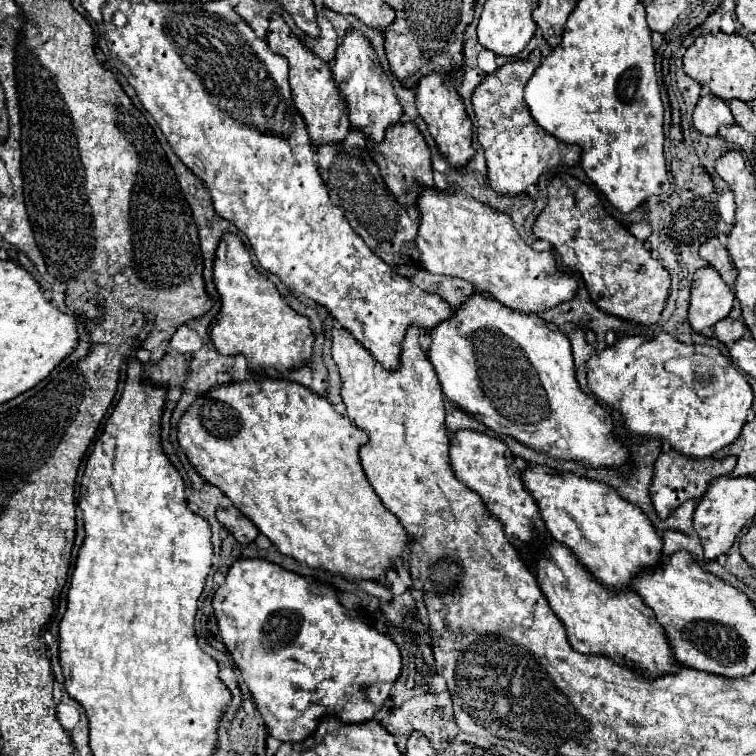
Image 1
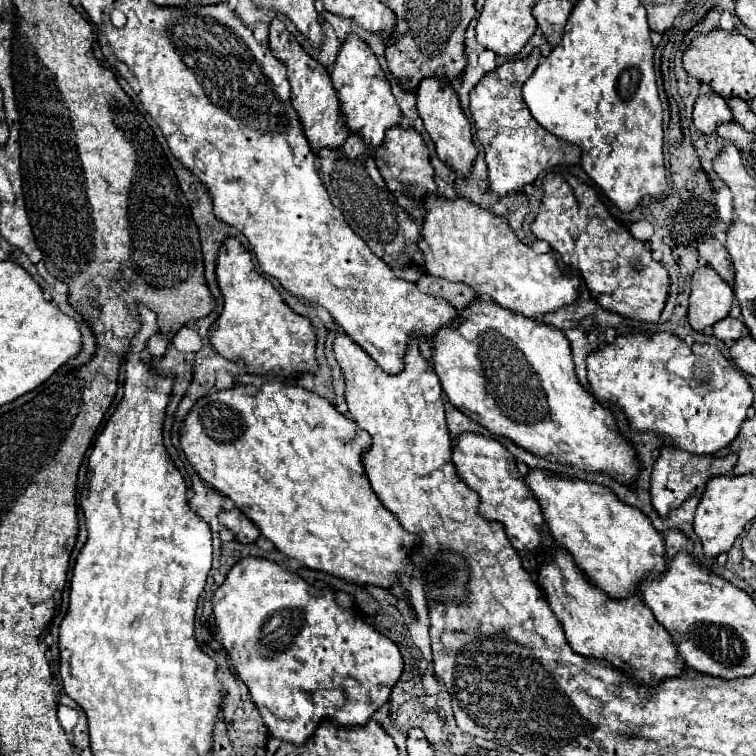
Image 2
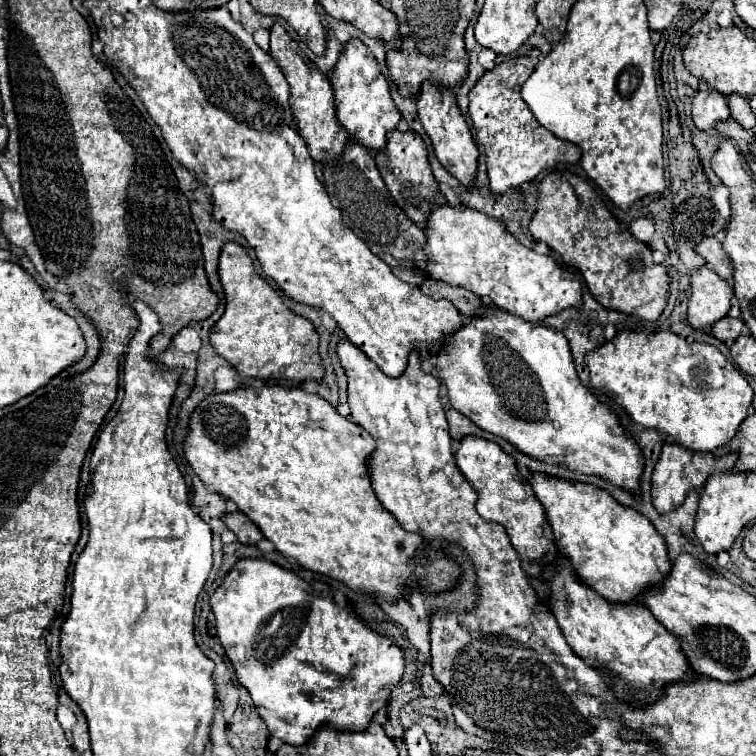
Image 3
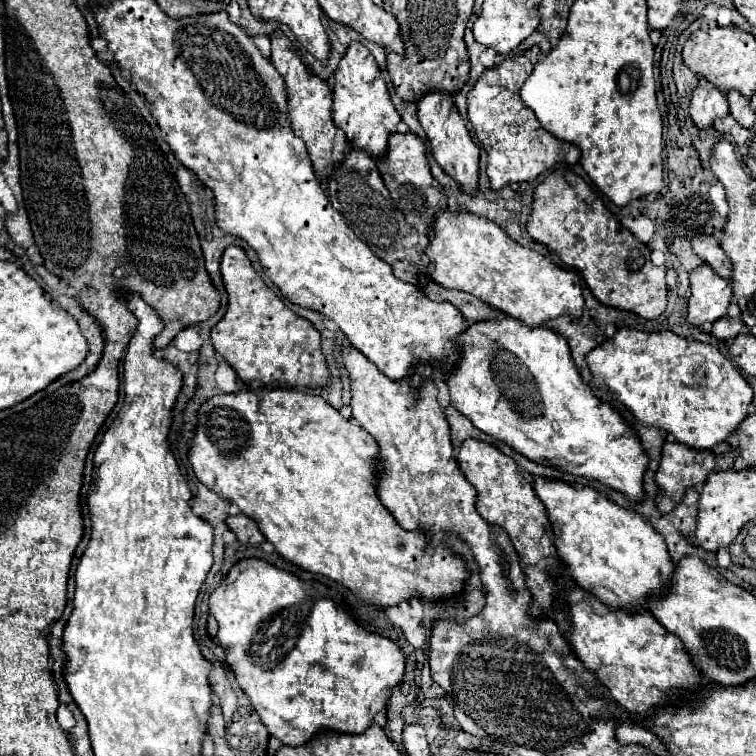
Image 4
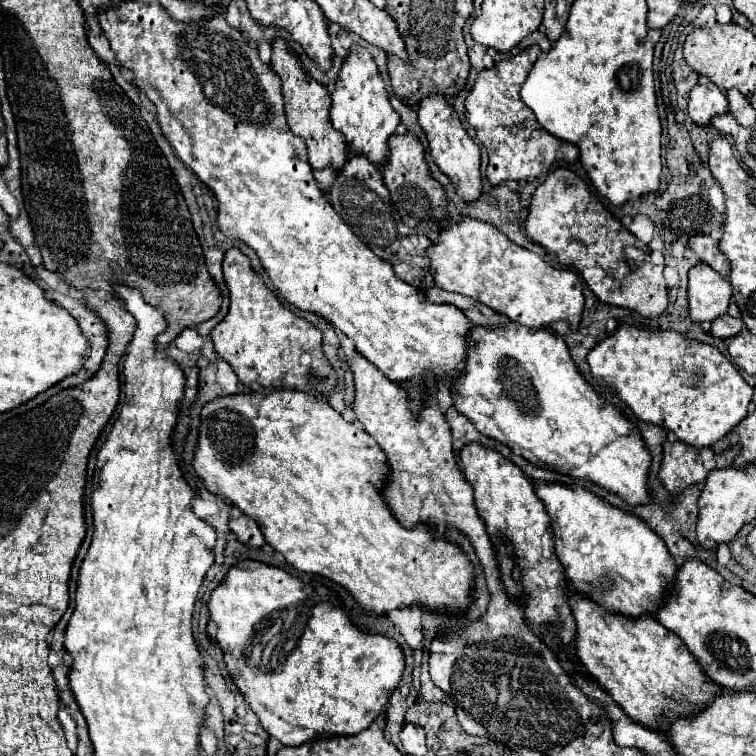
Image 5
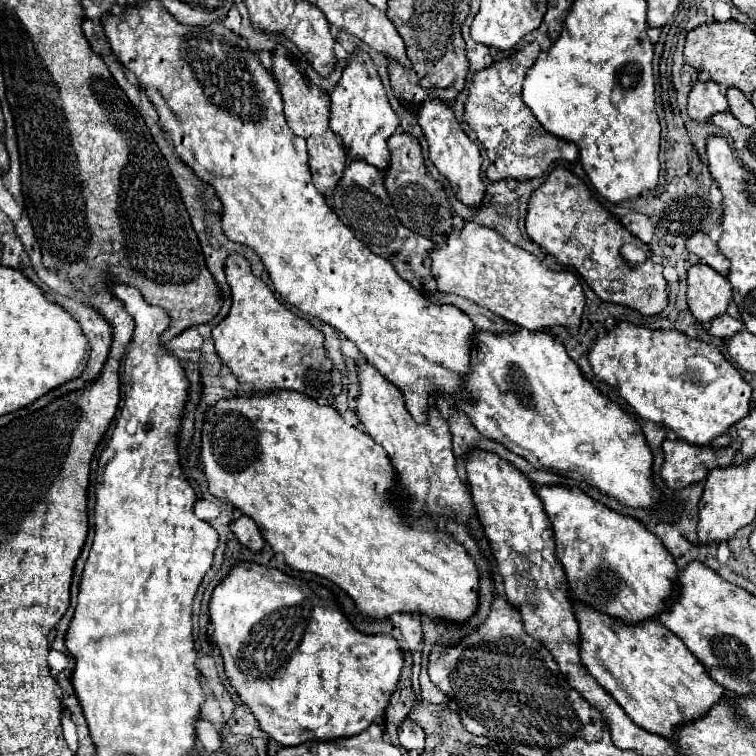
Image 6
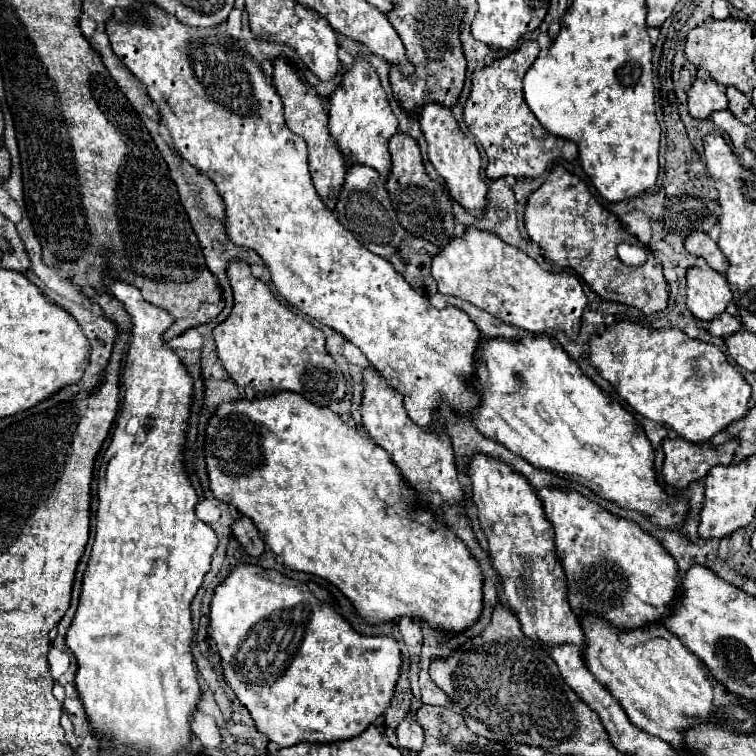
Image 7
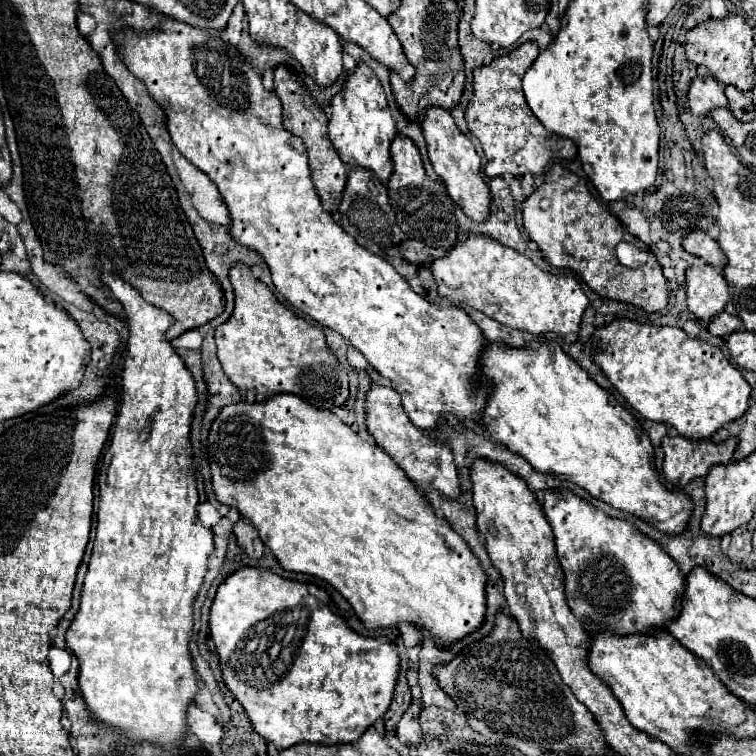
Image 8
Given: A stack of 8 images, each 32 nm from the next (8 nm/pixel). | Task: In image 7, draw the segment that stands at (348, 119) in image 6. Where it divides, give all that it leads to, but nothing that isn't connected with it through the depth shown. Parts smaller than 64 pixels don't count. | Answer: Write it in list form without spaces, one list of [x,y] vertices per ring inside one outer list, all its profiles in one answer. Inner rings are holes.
[[[360,56],[356,58],[354,66],[346,70],[342,86],[334,92],[330,98],[330,136],[338,144],[344,160],[348,166],[364,164],[370,168],[376,168],[380,176],[388,176],[390,172],[390,152],[388,152],[388,140],[392,134],[398,132],[398,120],[394,118],[386,92],[380,84],[378,74],[372,70],[372,66]]]

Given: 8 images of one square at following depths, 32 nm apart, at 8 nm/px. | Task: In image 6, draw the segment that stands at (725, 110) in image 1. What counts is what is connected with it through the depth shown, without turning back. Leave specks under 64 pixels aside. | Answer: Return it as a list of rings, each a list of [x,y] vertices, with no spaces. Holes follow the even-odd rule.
[[[698,80],[688,94],[688,116],[696,122],[706,122],[712,114],[722,110],[728,110],[728,100],[720,86],[712,80]]]

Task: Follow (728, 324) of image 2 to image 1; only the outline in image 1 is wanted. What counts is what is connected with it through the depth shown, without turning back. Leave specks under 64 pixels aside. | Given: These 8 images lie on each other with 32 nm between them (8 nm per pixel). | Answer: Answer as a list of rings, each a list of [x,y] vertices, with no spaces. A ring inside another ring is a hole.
[[[724,318],[720,322],[714,324],[714,336],[724,342],[724,344],[734,344],[736,340],[744,338],[746,336],[746,326],[742,320],[734,320],[734,318]]]

